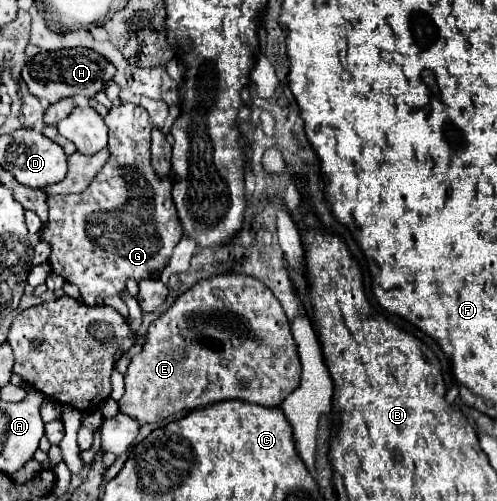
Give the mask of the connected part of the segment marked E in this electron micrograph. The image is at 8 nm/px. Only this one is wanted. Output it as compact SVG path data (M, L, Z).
M244 273L214 275L184 291L168 311L152 321L140 359L132 359L126 371L126 393L118 405L124 415L140 423L158 423L174 413L202 409L224 399L244 399L264 407L278 407L300 385L300 373L300 357L288 317L274 293L262 281Z

